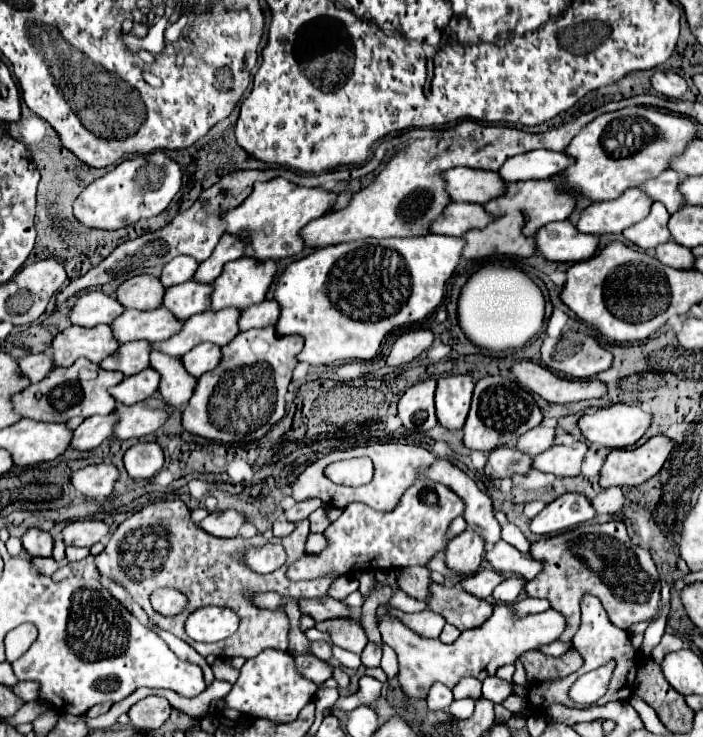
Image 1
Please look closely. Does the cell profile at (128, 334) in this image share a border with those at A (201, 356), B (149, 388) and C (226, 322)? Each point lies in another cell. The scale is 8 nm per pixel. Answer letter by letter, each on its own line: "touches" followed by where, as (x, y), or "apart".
A: apart
B: apart
C: touches (170, 336)

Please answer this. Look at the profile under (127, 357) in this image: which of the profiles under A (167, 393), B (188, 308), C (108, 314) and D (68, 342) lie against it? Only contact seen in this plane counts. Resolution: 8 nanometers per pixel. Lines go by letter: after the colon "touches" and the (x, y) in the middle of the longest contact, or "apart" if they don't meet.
A: touches (149, 358)
B: apart
C: apart
D: touches (110, 354)

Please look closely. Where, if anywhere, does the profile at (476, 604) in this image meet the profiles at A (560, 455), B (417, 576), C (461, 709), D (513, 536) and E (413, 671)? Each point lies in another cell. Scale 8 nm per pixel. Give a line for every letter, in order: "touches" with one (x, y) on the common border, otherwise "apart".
A: apart
B: touches (429, 591)
C: apart
D: apart
E: touches (483, 623)

